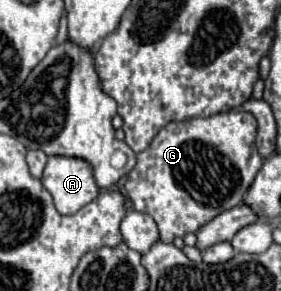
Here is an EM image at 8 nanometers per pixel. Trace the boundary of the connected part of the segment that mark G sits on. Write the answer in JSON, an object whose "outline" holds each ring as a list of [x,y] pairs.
{"outline":[[[231,110],[209,118],[169,122],[151,146],[137,154],[137,164],[127,174],[125,190],[133,208],[157,222],[163,242],[197,232],[217,214],[241,204],[263,164],[255,136],[257,120],[249,112]]]}

